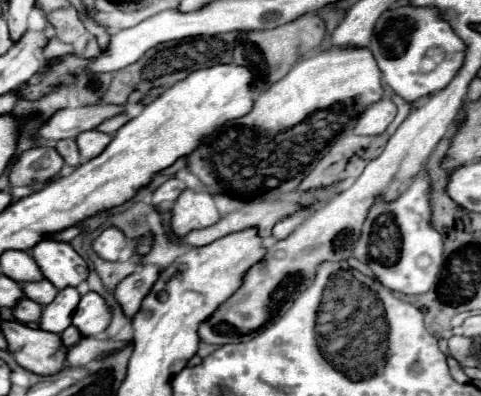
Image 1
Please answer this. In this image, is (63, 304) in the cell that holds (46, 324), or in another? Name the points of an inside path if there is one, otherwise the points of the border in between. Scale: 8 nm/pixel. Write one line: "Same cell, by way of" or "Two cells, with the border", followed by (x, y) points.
Same cell, by way of (60, 321)

